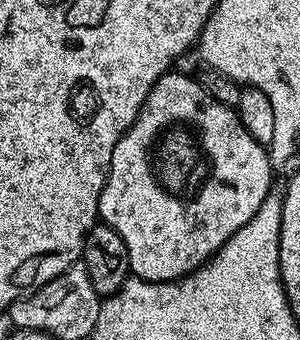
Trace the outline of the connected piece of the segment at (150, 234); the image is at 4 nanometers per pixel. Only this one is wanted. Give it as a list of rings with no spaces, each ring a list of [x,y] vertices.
[[[170,70],[158,78],[138,118],[124,131],[118,146],[114,146],[112,166],[100,195],[99,219],[126,242],[131,275],[151,284],[161,284],[180,280],[202,267],[260,212],[273,191],[268,152],[265,145],[247,132],[235,107],[227,108],[222,101],[215,100],[188,74]]]

